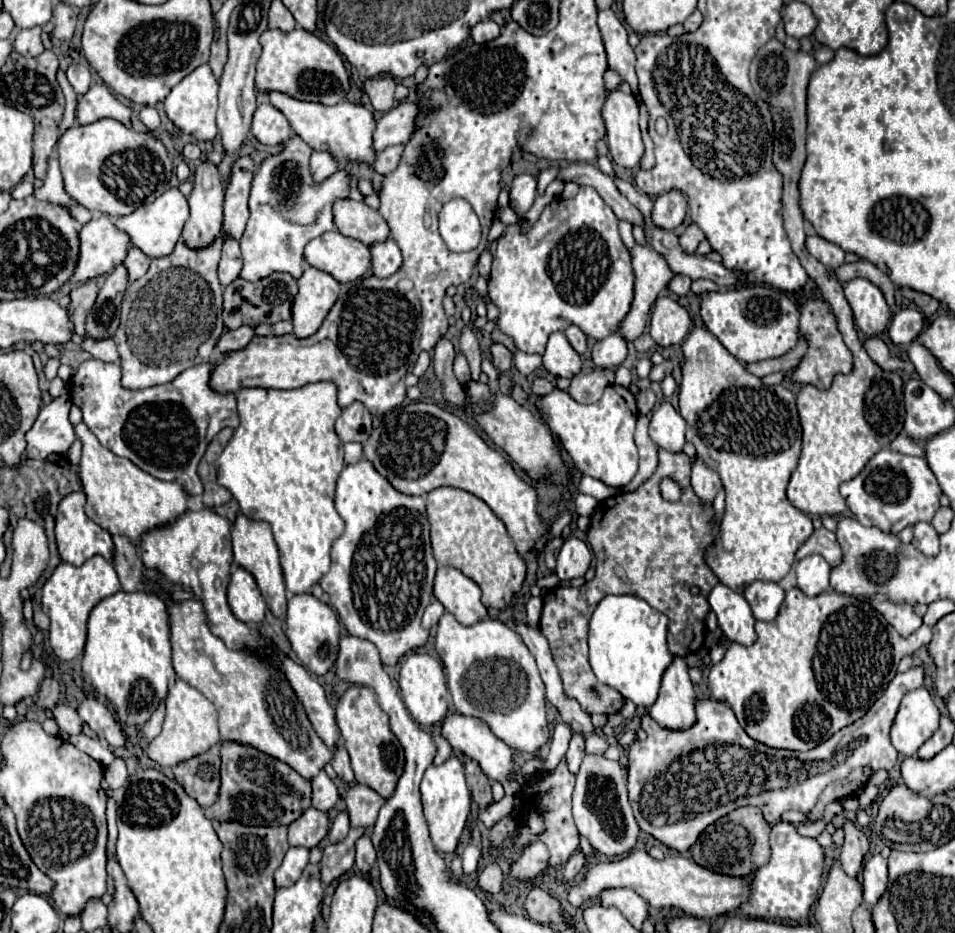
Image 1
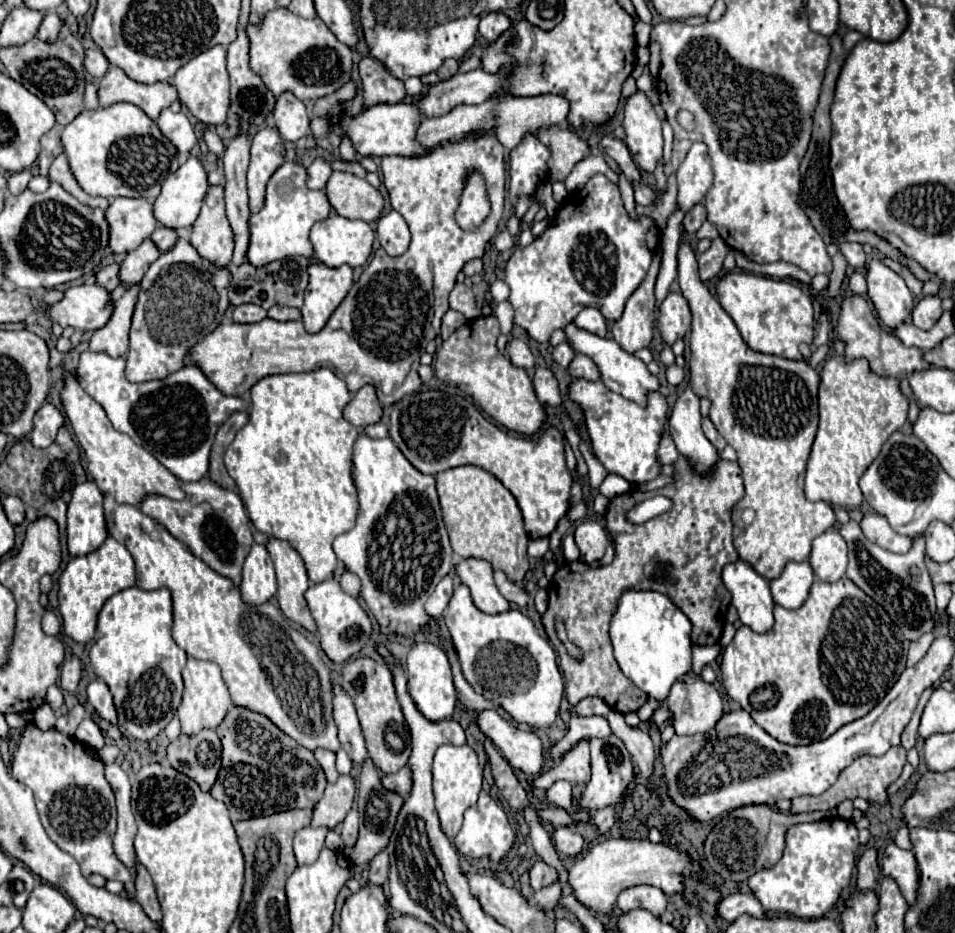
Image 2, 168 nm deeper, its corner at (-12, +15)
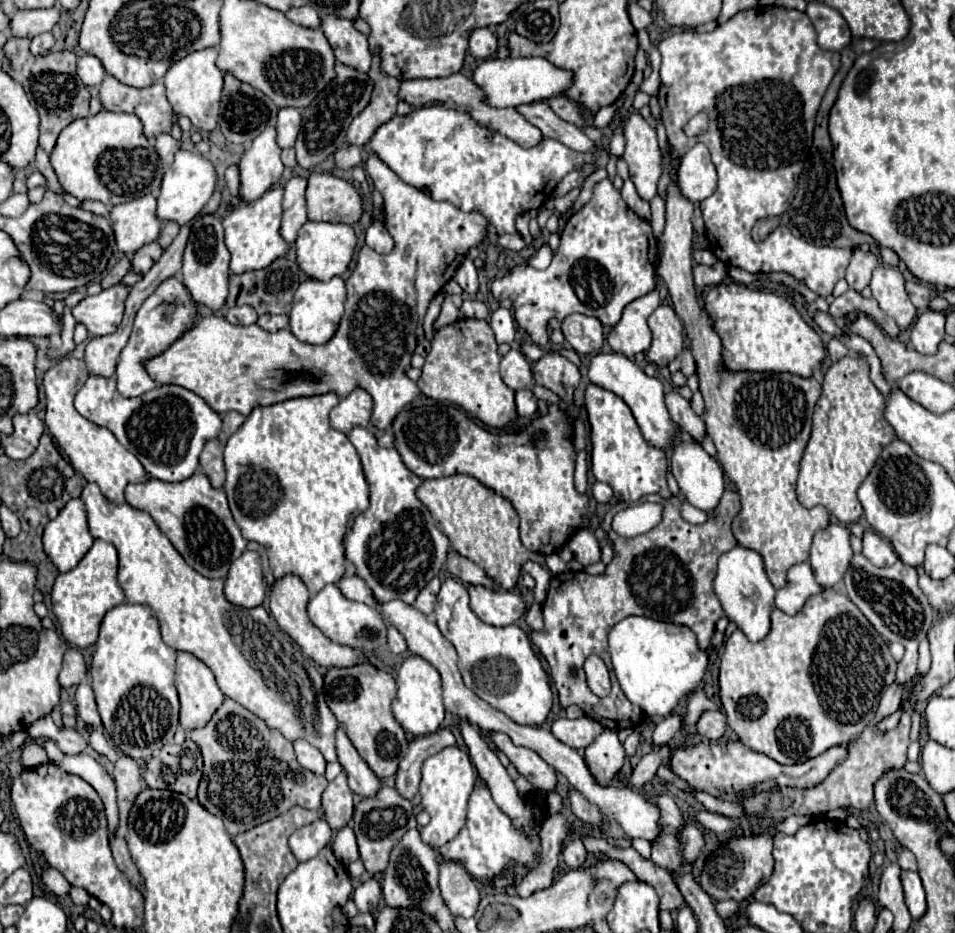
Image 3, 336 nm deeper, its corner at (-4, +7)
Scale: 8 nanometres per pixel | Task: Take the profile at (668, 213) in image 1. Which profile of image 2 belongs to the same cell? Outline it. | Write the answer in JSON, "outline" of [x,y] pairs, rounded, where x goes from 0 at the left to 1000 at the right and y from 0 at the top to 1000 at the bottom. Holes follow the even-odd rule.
{"outline":[[[727,154],[708,184],[710,193],[710,223],[720,227],[727,219],[735,217],[746,199],[746,180],[737,154]]]}

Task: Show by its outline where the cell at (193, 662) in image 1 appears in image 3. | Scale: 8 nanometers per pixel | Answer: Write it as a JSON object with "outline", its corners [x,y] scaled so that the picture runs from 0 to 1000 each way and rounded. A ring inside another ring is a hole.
{"outline":[[[92,517],[86,525],[86,538],[90,542],[92,551],[92,566],[96,577],[105,577],[111,581],[117,581],[124,589],[124,626],[132,637],[132,645],[136,647],[151,647],[157,650],[168,667],[170,686],[182,695],[201,699],[205,705],[209,705],[226,725],[228,737],[235,742],[235,746],[245,748],[249,755],[272,767],[283,780],[289,780],[302,791],[304,795],[316,791],[329,797],[341,817],[352,817],[352,770],[348,763],[343,763],[339,742],[337,742],[337,725],[331,720],[327,707],[323,707],[314,695],[308,692],[304,682],[293,675],[289,665],[274,652],[251,652],[241,647],[235,641],[235,622],[216,620],[207,615],[203,609],[199,609],[193,598],[186,594],[186,589],[180,585],[180,581],[168,570],[159,553],[151,547],[138,544],[134,538],[119,540],[115,538],[105,523],[98,517]]]}

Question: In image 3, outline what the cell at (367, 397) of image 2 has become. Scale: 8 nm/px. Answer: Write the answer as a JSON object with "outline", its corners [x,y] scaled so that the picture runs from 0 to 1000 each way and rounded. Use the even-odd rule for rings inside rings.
{"outline":[[[371,416],[346,442],[346,457],[364,465],[371,457],[383,457],[387,444],[390,444],[390,424],[379,416]]]}

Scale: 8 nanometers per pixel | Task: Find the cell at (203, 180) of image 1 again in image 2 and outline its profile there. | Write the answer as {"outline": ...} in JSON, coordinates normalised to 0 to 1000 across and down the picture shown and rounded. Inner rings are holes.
{"outline":[[[220,199],[207,236],[201,240],[199,262],[209,274],[226,285],[239,285],[245,268],[245,253],[235,227],[235,199]]]}

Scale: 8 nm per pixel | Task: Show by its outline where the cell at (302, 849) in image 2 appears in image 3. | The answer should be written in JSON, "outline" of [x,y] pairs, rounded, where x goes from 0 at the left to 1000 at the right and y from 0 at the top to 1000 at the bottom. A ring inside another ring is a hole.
{"outline":[[[333,877],[304,896],[304,909],[312,924],[320,924],[329,920],[346,900],[348,900],[348,887],[339,877]]]}

